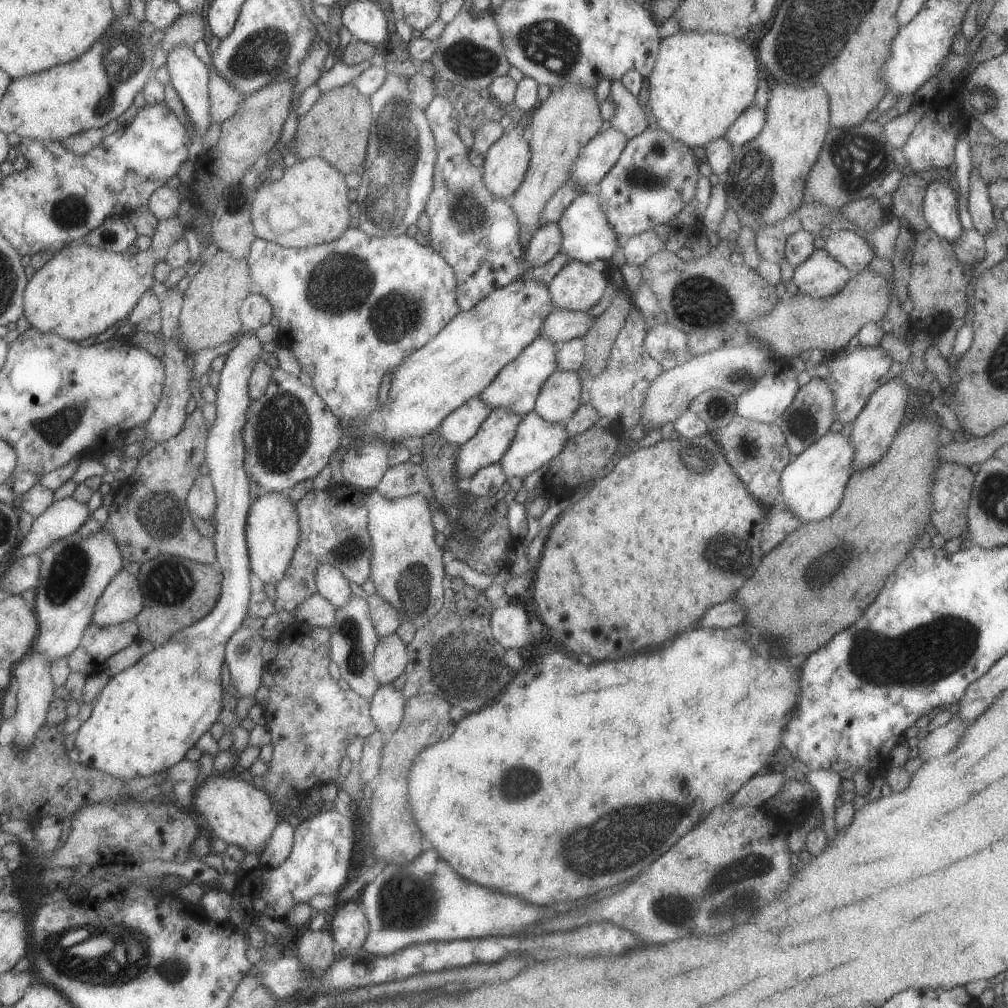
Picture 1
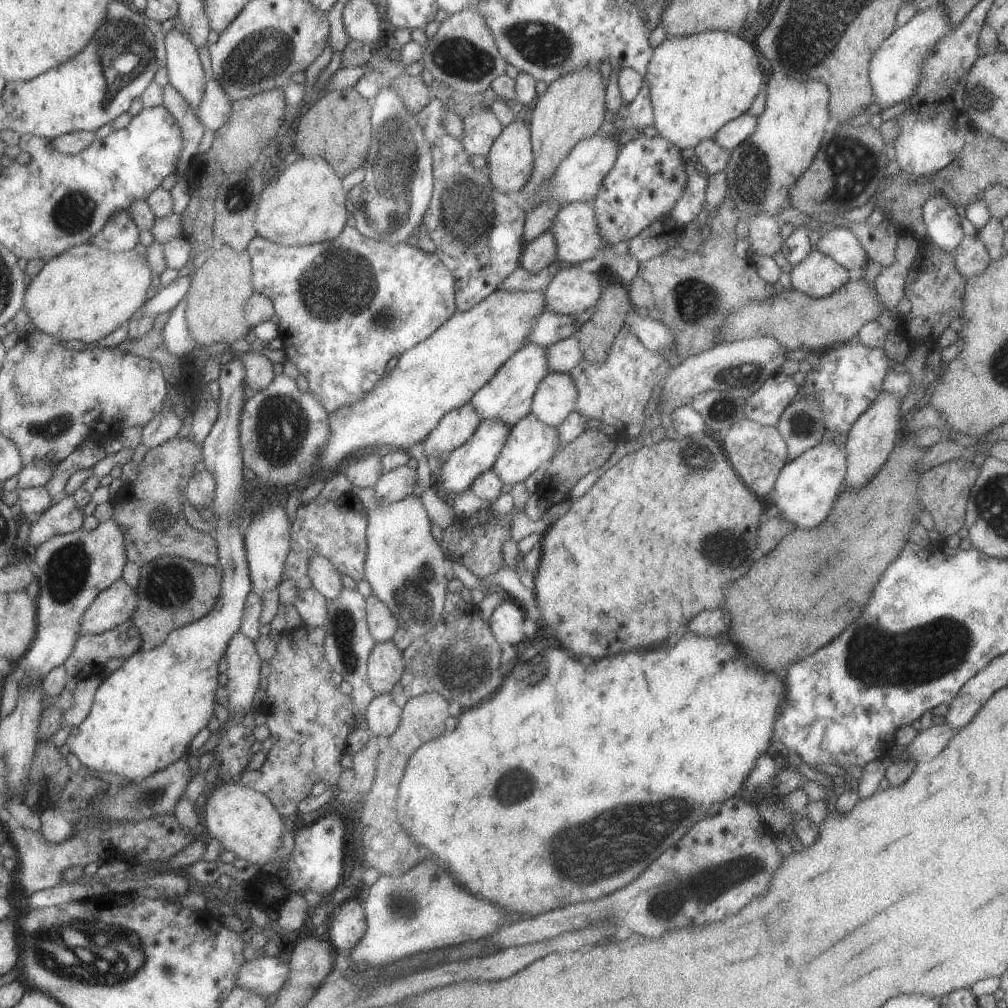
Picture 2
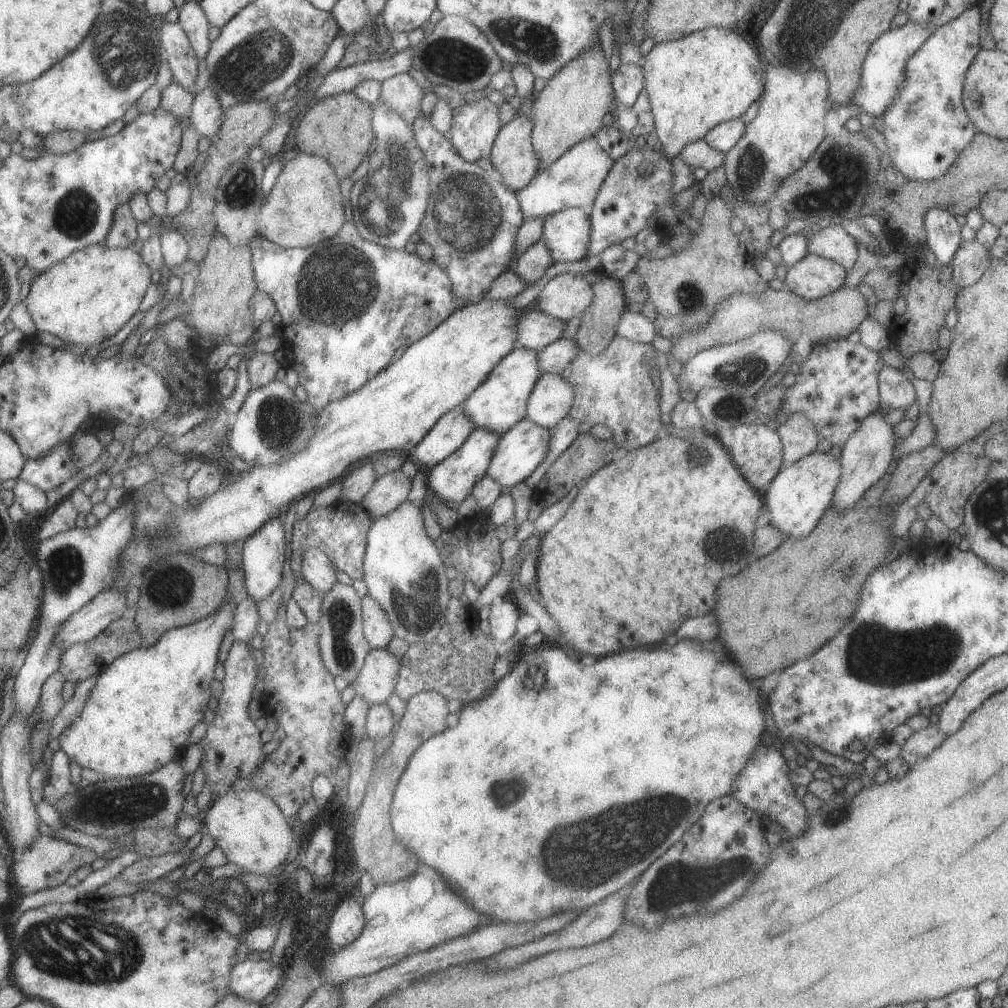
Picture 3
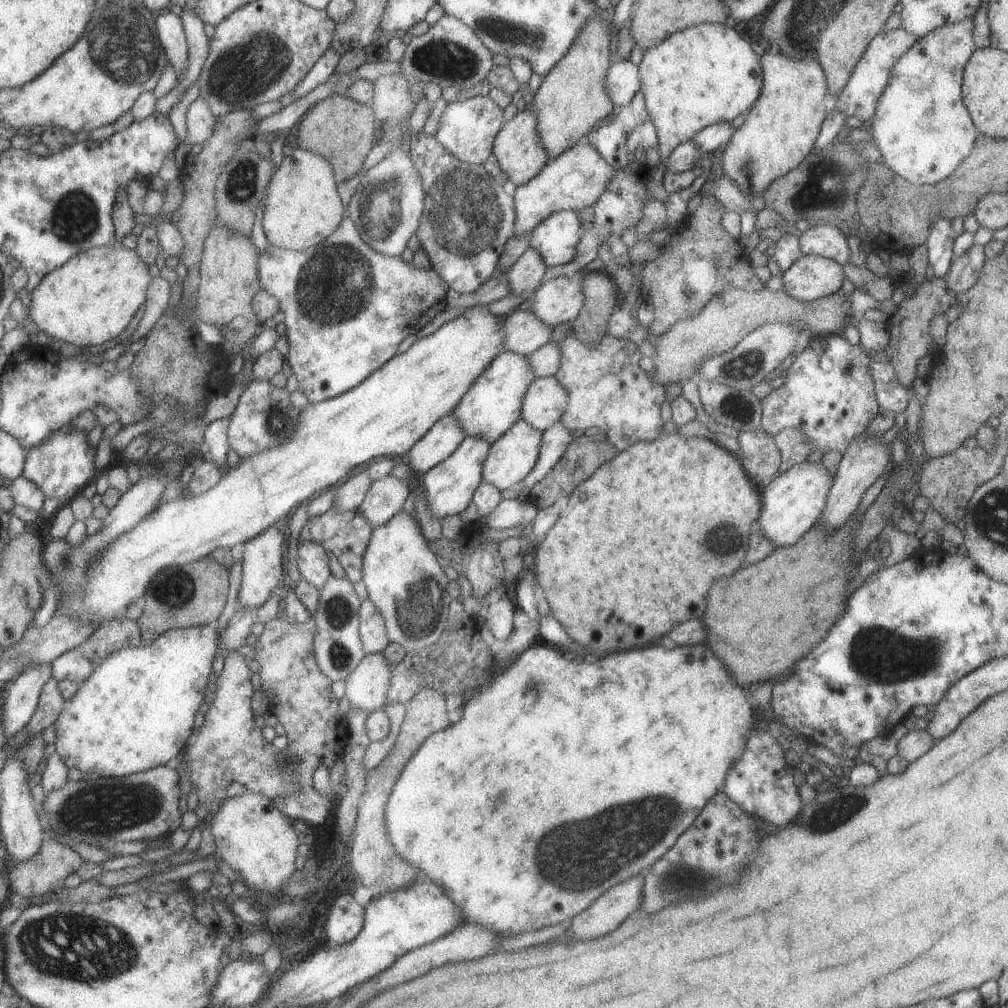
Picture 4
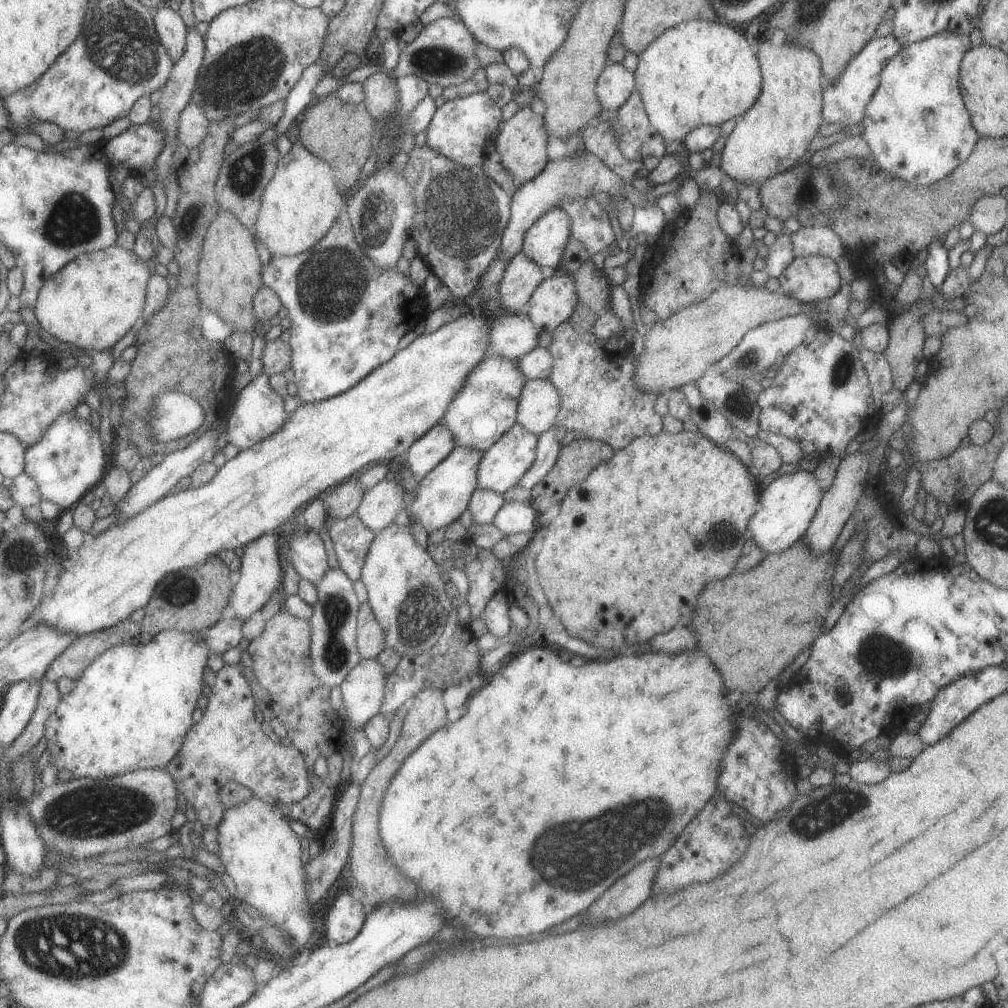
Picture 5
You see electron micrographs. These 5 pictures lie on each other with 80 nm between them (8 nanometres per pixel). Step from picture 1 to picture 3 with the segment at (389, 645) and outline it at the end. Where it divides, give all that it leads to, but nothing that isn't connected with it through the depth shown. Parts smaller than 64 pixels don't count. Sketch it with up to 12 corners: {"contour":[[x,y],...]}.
{"contour":[[387,647],[369,649],[354,694],[385,703],[400,669]]}

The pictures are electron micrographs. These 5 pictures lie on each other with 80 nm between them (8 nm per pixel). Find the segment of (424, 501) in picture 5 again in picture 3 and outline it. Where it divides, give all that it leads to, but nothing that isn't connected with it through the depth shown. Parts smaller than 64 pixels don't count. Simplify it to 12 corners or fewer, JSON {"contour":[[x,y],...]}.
{"contour":[[475,427],[426,472],[428,494],[447,506],[486,474],[499,437]]}

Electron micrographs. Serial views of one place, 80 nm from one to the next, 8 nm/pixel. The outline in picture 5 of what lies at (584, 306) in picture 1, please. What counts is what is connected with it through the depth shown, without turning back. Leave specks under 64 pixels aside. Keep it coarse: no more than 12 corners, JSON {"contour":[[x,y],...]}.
{"contour":[[558,272],[535,286],[524,312],[542,334],[568,321],[571,276]]}

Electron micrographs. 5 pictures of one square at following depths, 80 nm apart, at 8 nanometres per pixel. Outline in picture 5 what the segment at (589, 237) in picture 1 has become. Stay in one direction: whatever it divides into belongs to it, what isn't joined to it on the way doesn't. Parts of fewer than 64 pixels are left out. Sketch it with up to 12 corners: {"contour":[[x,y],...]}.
{"contour":[[552,209],[525,230],[521,252],[557,268],[569,243],[569,218]]}

